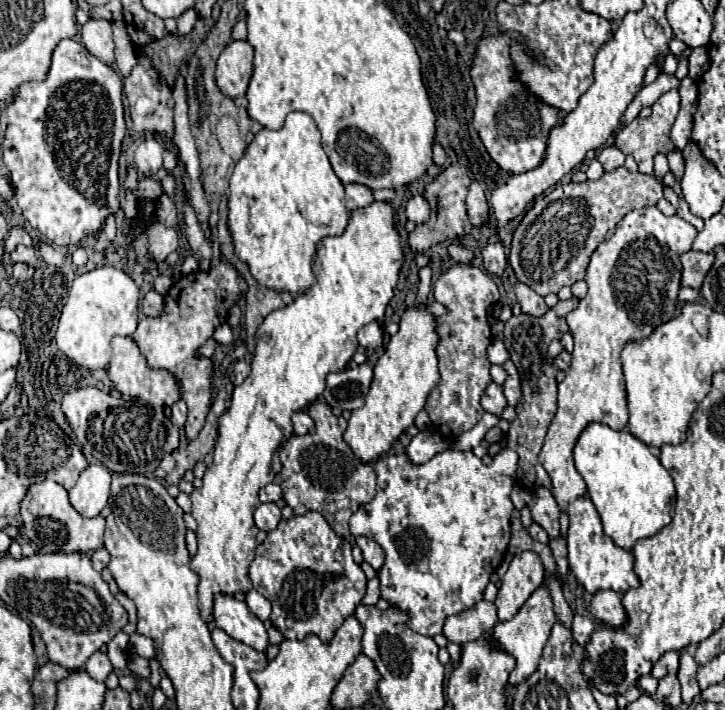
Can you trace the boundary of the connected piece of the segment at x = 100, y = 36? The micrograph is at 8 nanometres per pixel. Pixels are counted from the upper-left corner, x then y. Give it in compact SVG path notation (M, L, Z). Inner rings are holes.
M89 20L81 26L81 40L85 48L97 56L103 64L111 66L115 62L115 44L111 36L111 22L107 20Z

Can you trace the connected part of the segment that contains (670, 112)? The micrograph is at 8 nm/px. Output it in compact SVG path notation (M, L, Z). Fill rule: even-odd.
M669 90L653 104L653 112L651 112L649 118L637 117L633 122L617 132L615 146L623 154L631 154L635 158L635 162L639 164L639 172L653 174L653 158L655 158L655 154L669 154L669 152L675 150L675 146L673 146L673 142L669 138L669 132L671 132L671 126L673 126L673 122L677 118L677 112L679 112L679 92Z

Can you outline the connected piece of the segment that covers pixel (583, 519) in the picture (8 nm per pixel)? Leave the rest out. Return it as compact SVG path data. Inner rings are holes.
M583 496L577 498L569 506L569 534L567 534L567 546L569 546L569 570L577 578L577 582L589 592L595 594L599 590L615 590L615 592L627 592L629 588L639 586L639 578L633 572L633 554L629 550L623 550L613 544L613 540L603 534L601 518L593 506L593 502Z

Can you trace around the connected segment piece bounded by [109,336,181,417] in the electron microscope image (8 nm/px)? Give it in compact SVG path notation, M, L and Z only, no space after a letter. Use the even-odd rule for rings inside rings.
M115 336L111 340L111 350L113 350L113 356L111 356L111 364L109 364L109 378L115 384L115 388L121 392L122 398L124 400L139 399L139 402L150 405L155 412L163 413L165 417L169 417L169 408L181 398L179 384L177 384L175 376L165 370L149 368L145 364L145 358L141 356L137 344L129 336ZM163 407L168 409L163 409Z

